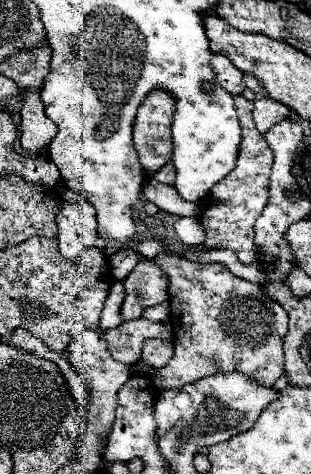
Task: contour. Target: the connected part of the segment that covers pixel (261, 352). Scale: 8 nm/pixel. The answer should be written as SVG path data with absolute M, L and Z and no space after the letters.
M160 250L154 258L154 264L166 274L168 278L168 292L170 292L170 324L174 328L174 356L168 360L166 366L158 368L152 374L152 382L158 392L166 388L180 388L180 384L188 384L200 380L210 374L230 374L240 372L252 380L258 380L262 386L274 386L278 378L284 376L284 350L282 340L288 328L288 314L284 308L270 300L258 284L242 280L234 276L224 264L198 264L190 262L172 250Z

